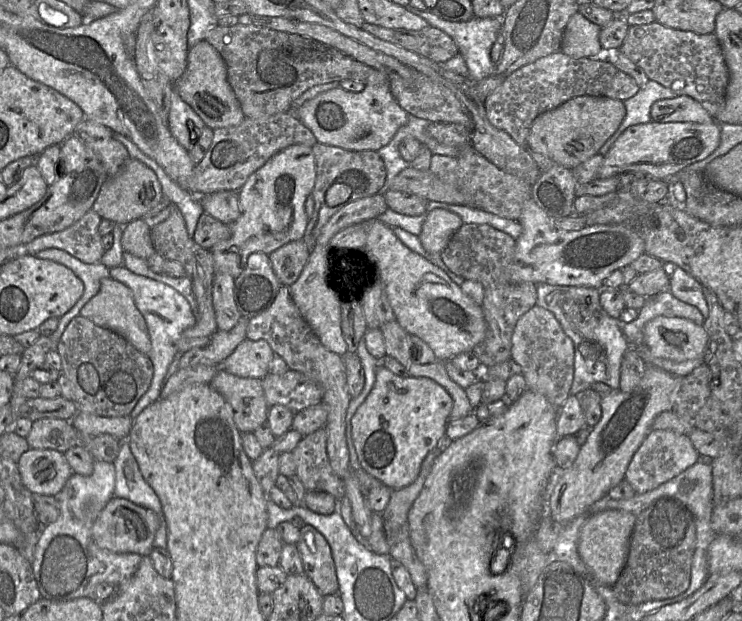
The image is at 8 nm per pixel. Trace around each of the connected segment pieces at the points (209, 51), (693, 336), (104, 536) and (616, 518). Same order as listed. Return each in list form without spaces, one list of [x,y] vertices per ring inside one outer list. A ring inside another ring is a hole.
[[[204,40],[188,50],[186,69],[173,83],[173,87],[182,100],[191,106],[203,122],[213,130],[237,126],[245,118],[241,105],[228,82],[227,66],[223,58],[210,43]]]
[[[658,316],[644,326],[643,344],[653,357],[679,363],[705,357],[708,335],[703,326],[689,319]]]
[[[113,497],[95,520],[91,535],[95,544],[101,549],[119,554],[134,553],[146,556],[153,548],[158,527],[159,519],[153,511],[138,506],[129,500]]]
[[[620,510],[599,512],[584,523],[579,532],[578,553],[596,581],[611,587],[615,585],[628,557],[635,523],[635,515]]]

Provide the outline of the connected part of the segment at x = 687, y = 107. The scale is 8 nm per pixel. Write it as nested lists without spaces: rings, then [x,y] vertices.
[[[686,95],[661,99],[654,102],[650,116],[656,122],[695,122],[709,123],[714,118],[695,99]]]

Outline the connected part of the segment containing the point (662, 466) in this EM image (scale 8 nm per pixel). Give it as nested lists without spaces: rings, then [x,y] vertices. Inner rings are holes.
[[[652,430],[631,459],[624,480],[632,486],[636,494],[642,494],[676,478],[701,460],[689,435],[670,430]]]

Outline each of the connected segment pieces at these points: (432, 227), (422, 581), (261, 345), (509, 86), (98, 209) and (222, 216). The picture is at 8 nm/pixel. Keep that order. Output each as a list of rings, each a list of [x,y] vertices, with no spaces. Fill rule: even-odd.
[[[436,208],[427,215],[419,239],[423,248],[432,255],[440,255],[463,221],[459,215]]]
[[[446,438],[445,445],[437,445],[432,451],[424,459],[421,471],[417,479],[411,483],[410,485],[400,487],[398,489],[393,489],[392,494],[389,500],[389,503],[385,510],[381,513],[384,521],[384,530],[386,534],[386,539],[388,545],[390,547],[389,556],[392,559],[395,559],[401,562],[409,571],[411,575],[411,579],[417,589],[424,588],[427,585],[427,571],[424,564],[418,558],[410,539],[410,531],[409,531],[409,522],[408,522],[408,513],[414,503],[414,501],[419,496],[420,492],[423,489],[424,483],[431,471],[432,465],[435,459],[441,454],[444,450],[445,446],[452,442]]]
[[[245,338],[220,368],[238,377],[262,379],[269,373],[273,357],[274,352],[265,340]]]
[[[561,51],[528,63],[508,76],[484,101],[489,122],[508,133],[520,146],[527,147],[534,119],[578,96],[609,97],[626,100],[634,96],[639,85],[628,74],[606,59],[574,58]]]
[[[129,158],[121,170],[109,176],[102,184],[92,210],[101,218],[125,226],[134,219],[142,218],[149,210],[162,200],[161,184],[155,172],[137,159]]]
[[[218,191],[198,198],[205,213],[226,225],[230,226],[240,216],[238,191]]]

